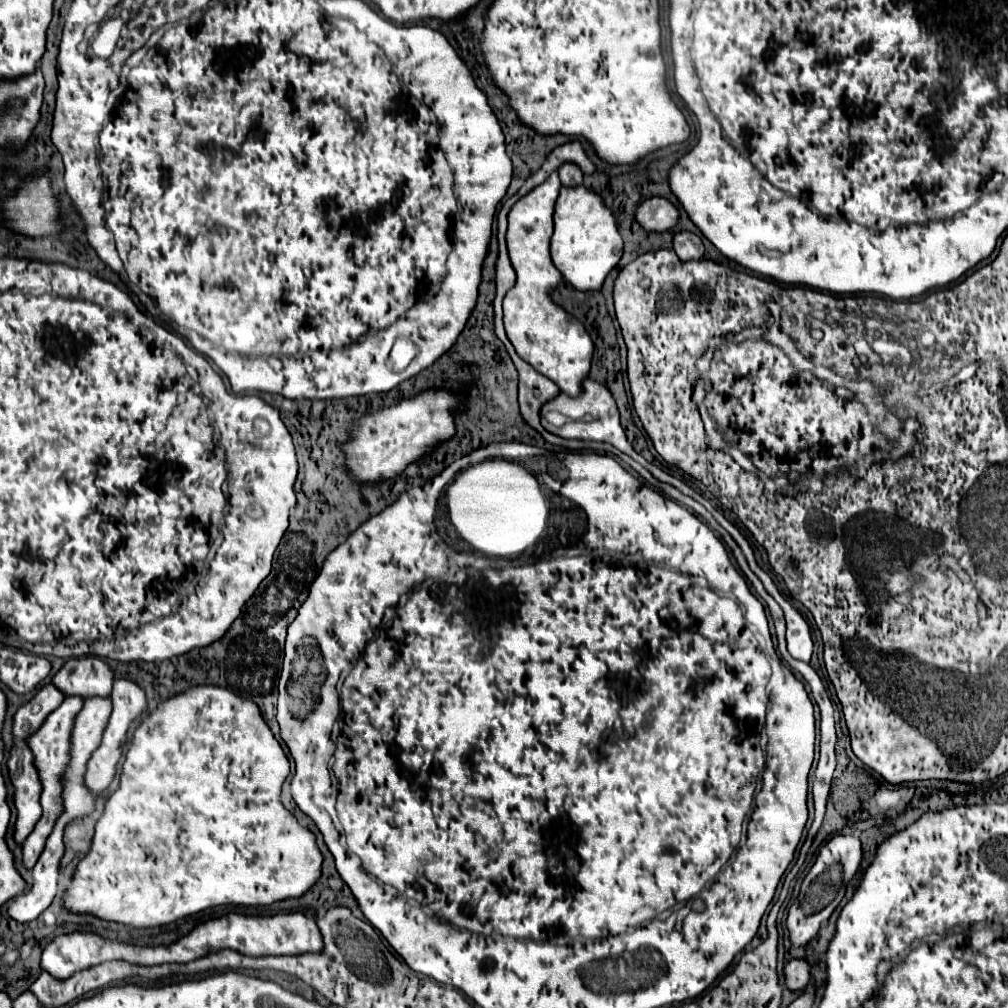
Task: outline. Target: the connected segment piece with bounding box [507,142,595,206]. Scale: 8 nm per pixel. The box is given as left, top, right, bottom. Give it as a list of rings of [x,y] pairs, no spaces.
[[[567,142],[567,144],[563,144],[563,146],[557,146],[557,148],[547,156],[545,164],[521,186],[521,190],[507,202],[507,206],[511,206],[511,204],[513,204],[515,200],[519,200],[521,196],[525,196],[531,188],[535,188],[535,186],[539,186],[541,182],[545,182],[545,180],[549,178],[549,174],[555,172],[555,170],[557,170],[561,164],[565,164],[565,162],[577,164],[583,174],[593,174],[593,172],[595,172],[595,166],[593,166],[591,160],[587,158],[587,154],[585,154],[585,150],[581,148],[581,144],[579,144],[579,142]]]

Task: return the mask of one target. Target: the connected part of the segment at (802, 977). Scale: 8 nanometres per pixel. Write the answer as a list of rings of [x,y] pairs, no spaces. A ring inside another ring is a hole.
[[[791,960],[785,970],[785,986],[789,990],[803,990],[809,984],[809,964],[805,960]]]

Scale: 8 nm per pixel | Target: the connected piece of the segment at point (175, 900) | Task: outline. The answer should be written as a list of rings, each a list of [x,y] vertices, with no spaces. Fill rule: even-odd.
[[[203,684],[203,686],[191,686],[191,688],[159,702],[159,706],[147,718],[143,718],[143,722],[133,732],[131,746],[123,760],[119,788],[109,796],[105,810],[95,824],[95,836],[93,836],[89,852],[75,866],[73,880],[63,898],[63,908],[73,914],[91,914],[105,922],[125,924],[131,928],[157,928],[157,926],[171,924],[179,918],[197,914],[201,910],[215,908],[215,906],[225,906],[225,904],[267,906],[267,904],[287,900],[287,898],[301,898],[321,878],[323,856],[317,848],[313,832],[307,830],[305,826],[301,826],[297,822],[297,818],[289,810],[285,810],[285,806],[279,800],[281,784],[285,782],[287,776],[289,776],[289,760],[287,760],[281,744],[271,734],[269,726],[263,720],[259,706],[253,700],[241,698],[221,686],[205,686]],[[105,886],[107,886],[107,904],[111,904],[113,910],[101,910],[105,896],[95,894],[95,892],[103,892]]]

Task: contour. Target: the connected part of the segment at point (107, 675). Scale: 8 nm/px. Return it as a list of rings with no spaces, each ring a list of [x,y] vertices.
[[[95,656],[85,658],[73,658],[63,664],[63,668],[53,676],[51,680],[57,690],[61,690],[65,696],[109,696],[113,686],[113,670]]]

